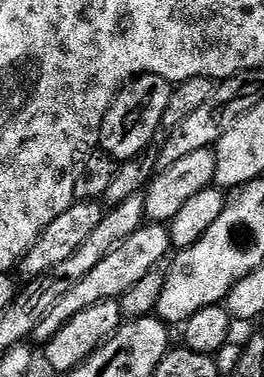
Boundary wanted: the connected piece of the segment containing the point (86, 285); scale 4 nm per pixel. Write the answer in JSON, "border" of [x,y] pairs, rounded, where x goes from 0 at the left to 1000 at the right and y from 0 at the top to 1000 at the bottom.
{"border":[[[564,589],[530,599],[511,618],[481,626],[436,660],[405,668],[405,679],[390,679],[390,690],[375,690],[375,700],[360,700],[360,711],[345,711],[345,721],[330,721],[189,817],[182,862],[193,859],[189,867],[201,870],[235,865],[258,844],[314,828],[314,817],[330,817],[345,806],[386,801],[409,790],[455,793],[458,777],[496,753],[511,753],[511,743],[527,743],[527,732],[557,732],[557,721],[598,714],[644,682],[644,674],[648,645],[636,597]]]}

